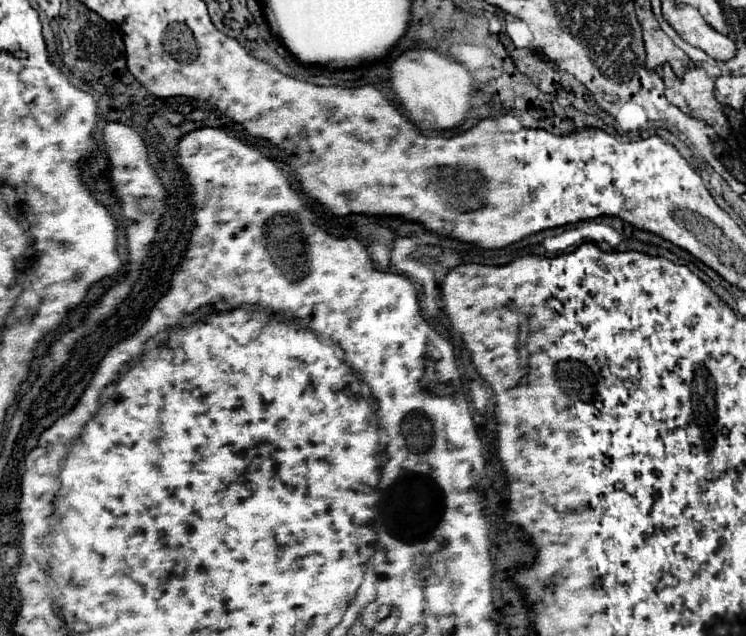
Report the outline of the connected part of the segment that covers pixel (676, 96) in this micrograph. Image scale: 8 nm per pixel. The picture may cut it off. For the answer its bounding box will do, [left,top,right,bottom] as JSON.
[663,66,729,138]

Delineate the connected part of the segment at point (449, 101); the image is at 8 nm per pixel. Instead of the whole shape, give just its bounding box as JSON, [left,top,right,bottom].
[389,48,473,130]

